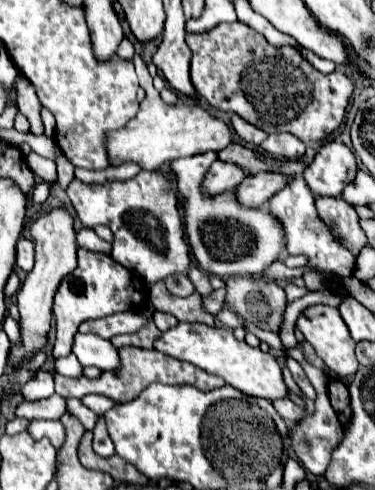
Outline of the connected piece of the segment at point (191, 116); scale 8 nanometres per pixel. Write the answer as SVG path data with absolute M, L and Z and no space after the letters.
M134 55L134 67L140 81L140 87L146 91L146 97L140 103L140 111L128 125L118 131L108 131L104 147L110 167L122 163L138 163L142 169L158 169L166 161L180 157L190 157L206 151L222 151L230 145L230 129L220 119L208 115L200 105L166 105L153 85L153 77L146 69L146 63L140 55Z

